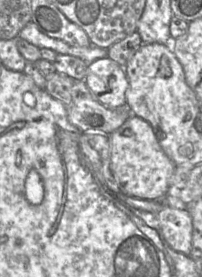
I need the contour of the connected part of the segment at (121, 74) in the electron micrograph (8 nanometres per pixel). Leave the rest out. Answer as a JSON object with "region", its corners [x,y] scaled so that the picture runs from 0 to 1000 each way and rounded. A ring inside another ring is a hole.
{"region":[[[540,206],[436,231],[416,285],[470,354],[545,394],[624,386],[639,300],[614,242]]]}

